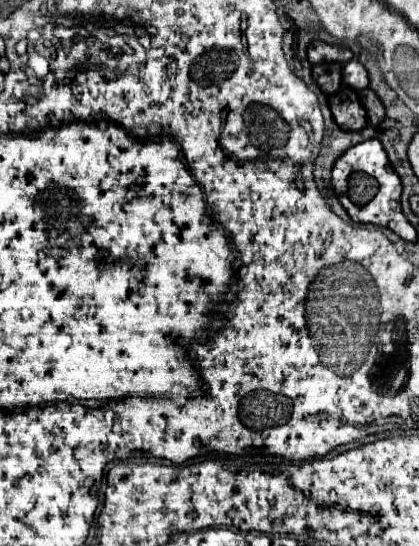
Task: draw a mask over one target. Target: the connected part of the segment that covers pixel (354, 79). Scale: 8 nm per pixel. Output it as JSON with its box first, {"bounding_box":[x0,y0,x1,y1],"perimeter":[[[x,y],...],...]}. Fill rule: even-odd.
{"bounding_box":[343,59,369,89],"perimeter":[[[351,59],[345,67],[343,67],[343,81],[355,89],[365,89],[369,85],[369,77],[367,77],[367,69],[357,61]]]}

